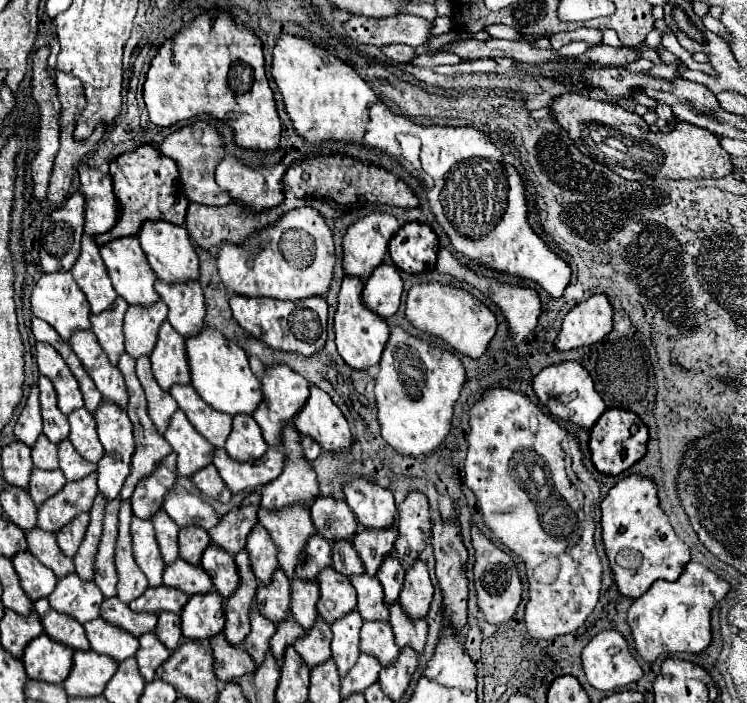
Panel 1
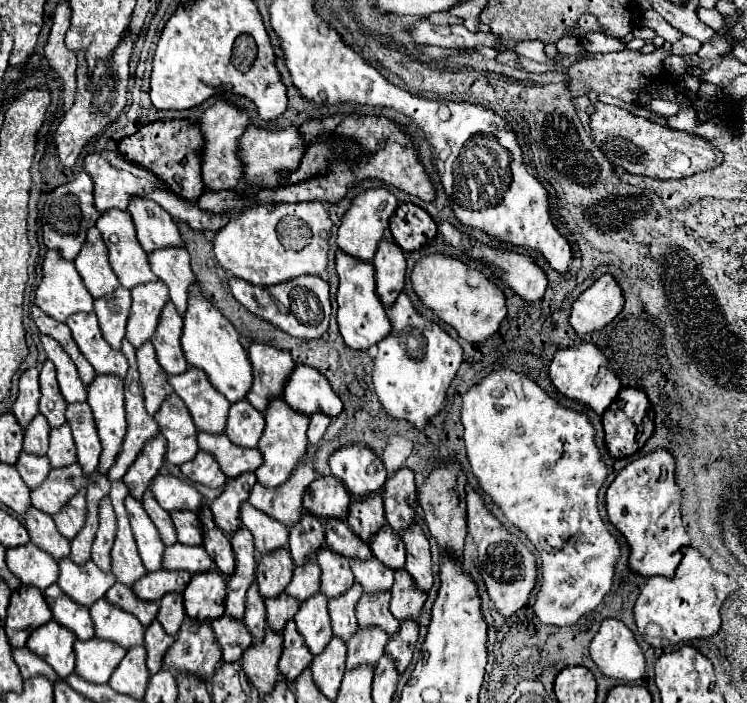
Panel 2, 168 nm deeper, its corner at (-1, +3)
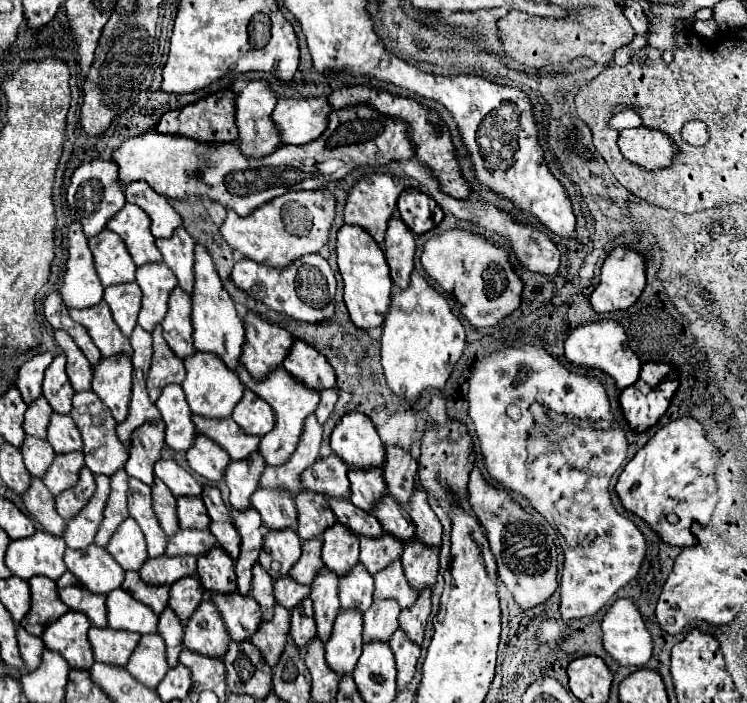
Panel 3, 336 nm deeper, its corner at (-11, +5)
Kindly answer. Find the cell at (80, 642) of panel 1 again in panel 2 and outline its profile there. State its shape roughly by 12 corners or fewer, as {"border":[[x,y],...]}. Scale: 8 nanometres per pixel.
{"border":[[56,583],[44,597],[58,621],[82,641],[94,637],[90,609],[66,597]]}

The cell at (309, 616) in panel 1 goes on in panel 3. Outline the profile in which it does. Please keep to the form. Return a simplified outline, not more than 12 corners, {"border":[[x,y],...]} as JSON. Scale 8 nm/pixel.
{"border":[[322,539],[302,543],[302,557],[290,571],[312,585],[322,563]]}

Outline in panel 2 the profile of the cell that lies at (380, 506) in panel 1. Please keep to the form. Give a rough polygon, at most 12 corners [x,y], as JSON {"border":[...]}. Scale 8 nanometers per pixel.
{"border":[[348,443],[328,459],[354,497],[382,489],[388,473],[364,443]]}

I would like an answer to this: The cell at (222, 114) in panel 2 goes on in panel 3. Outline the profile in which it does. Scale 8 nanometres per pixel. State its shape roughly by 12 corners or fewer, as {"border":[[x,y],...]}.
{"border":[[266,81],[236,95],[238,147],[262,159],[280,139],[270,113],[276,97]]}

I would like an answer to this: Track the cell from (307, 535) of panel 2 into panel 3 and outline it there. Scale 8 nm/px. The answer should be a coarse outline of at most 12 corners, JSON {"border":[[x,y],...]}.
{"border":[[302,491],[298,535],[322,535],[336,523],[324,495]]}

